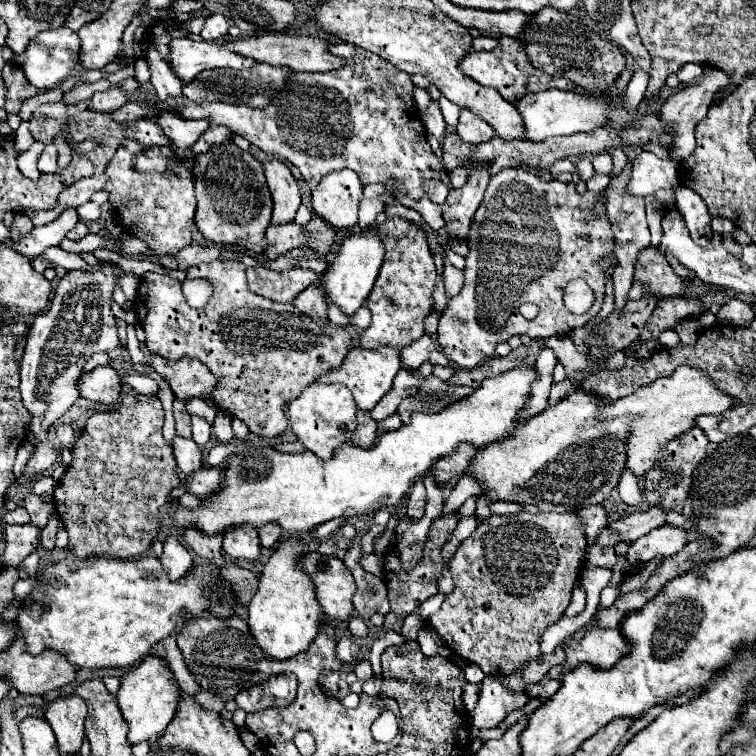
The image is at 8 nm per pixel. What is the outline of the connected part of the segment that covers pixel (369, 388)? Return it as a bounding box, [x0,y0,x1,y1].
[318,346,402,410]

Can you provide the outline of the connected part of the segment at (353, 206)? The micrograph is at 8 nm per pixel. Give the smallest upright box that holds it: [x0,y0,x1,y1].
[310,170,362,230]

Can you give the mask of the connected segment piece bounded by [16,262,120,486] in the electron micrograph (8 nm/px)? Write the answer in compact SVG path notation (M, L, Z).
M102 262L102 266L104 268L94 270L92 274L78 270L68 272L60 280L50 308L38 314L28 330L20 368L20 392L24 406L32 416L28 424L28 440L38 440L38 444L34 444L34 454L24 466L22 476L16 478L16 486L30 484L38 474L56 464L58 454L48 440L48 430L80 396L78 380L86 358L98 350L114 352L120 346L116 320L110 310L110 298L118 278L112 274L112 268L108 268L110 262Z

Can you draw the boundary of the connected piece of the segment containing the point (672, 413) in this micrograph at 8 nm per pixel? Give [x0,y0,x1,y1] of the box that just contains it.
[598,366,734,478]

